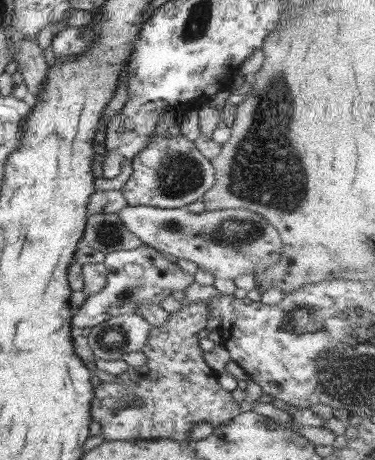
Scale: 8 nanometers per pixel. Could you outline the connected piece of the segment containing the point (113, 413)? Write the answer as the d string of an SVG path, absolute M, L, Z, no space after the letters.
M210 301L191 302L174 314L168 314L168 320L162 327L152 327L148 334L148 342L142 352L148 361L139 368L129 368L123 375L116 375L112 383L91 377L94 399L90 403L90 419L101 425L104 441L128 441L137 439L171 439L190 441L190 429L198 423L208 423L214 428L229 423L240 414L240 402L232 396L232 392L224 389L218 381L216 371L204 361L204 353L200 348L198 332L206 329L210 319Z

